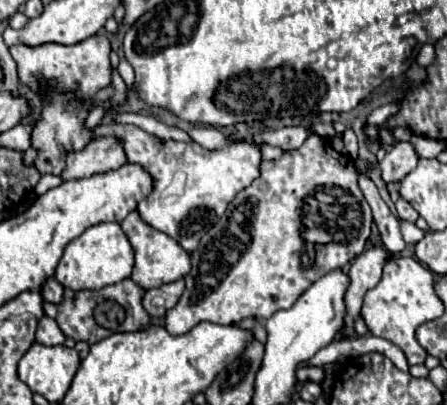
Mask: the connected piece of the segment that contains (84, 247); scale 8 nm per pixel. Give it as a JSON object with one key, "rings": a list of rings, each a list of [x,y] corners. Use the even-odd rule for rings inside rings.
{"rings":[[[101,222],[87,228],[63,252],[55,270],[55,280],[71,290],[101,290],[131,276],[135,264],[133,246],[117,222]]]}

